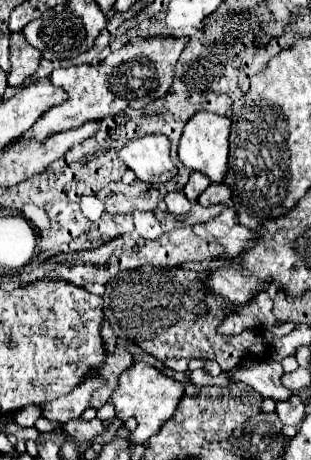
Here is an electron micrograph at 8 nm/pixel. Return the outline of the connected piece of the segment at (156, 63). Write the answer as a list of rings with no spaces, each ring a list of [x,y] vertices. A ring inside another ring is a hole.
[[[172,36],[132,38],[126,46],[112,52],[106,60],[98,62],[96,66],[80,64],[54,70],[50,80],[68,92],[68,100],[62,106],[50,108],[22,138],[42,140],[50,134],[70,130],[88,120],[102,120],[126,108],[144,108],[152,100],[162,98],[170,90],[176,60],[186,44],[188,38],[172,38]]]

